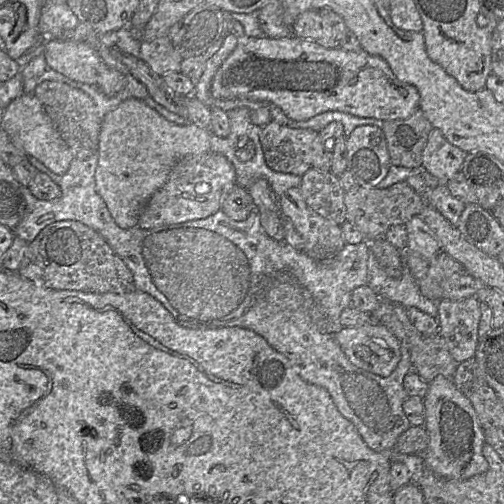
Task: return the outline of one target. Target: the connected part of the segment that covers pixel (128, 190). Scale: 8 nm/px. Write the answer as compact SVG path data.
M128 98L103 118L98 143L95 185L115 223L123 229L136 226L139 216L153 194L164 184L173 166L181 159L209 151L209 130L195 124L178 125L168 121L143 100Z

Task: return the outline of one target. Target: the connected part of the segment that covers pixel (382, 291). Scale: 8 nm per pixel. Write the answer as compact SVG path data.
M370 256L368 262L370 287L382 301L401 305L405 308L414 307L436 318L438 315L438 302L425 298L414 278L403 264L403 274L400 278L391 278Z

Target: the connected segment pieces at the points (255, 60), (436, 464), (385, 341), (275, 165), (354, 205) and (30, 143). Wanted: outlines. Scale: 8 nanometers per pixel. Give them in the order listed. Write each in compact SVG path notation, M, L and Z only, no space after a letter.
M292 35L286 38L239 37L235 49L214 74L210 94L221 100L272 103L295 121L306 120L326 111L340 111L381 121L406 119L418 110L420 100L417 88L399 81L382 57L370 55L362 49L346 51L324 48L311 40Z
M438 375L430 383L423 398L425 408L424 427L428 434L428 445L422 454L428 468L436 475L452 480L465 480L487 471L488 462L482 454L485 432L479 424L477 414L470 401L457 389L452 379Z
M381 325L343 328L336 340L353 365L381 377L389 376L401 359L400 342Z
M271 120L265 125L258 126L258 135L265 162L276 172L301 177L309 169L330 169L331 153L320 142L318 132L312 129L289 128Z
M406 182L396 183L387 188L355 187L344 193L346 220L363 235L364 241L383 237L395 225L405 225L413 216L420 216L424 196L418 195Z
M23 94L4 109L2 127L18 149L27 156L39 160L55 174L64 174L74 159L71 150L54 128L41 102L33 94Z

